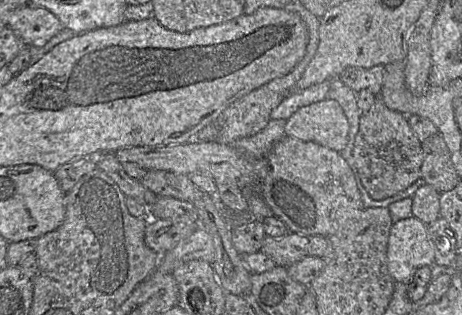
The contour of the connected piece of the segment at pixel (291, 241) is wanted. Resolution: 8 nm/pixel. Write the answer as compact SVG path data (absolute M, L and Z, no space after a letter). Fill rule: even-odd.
M297 233L282 237L265 236L261 251L271 257L276 265L289 267L308 254L309 239Z

